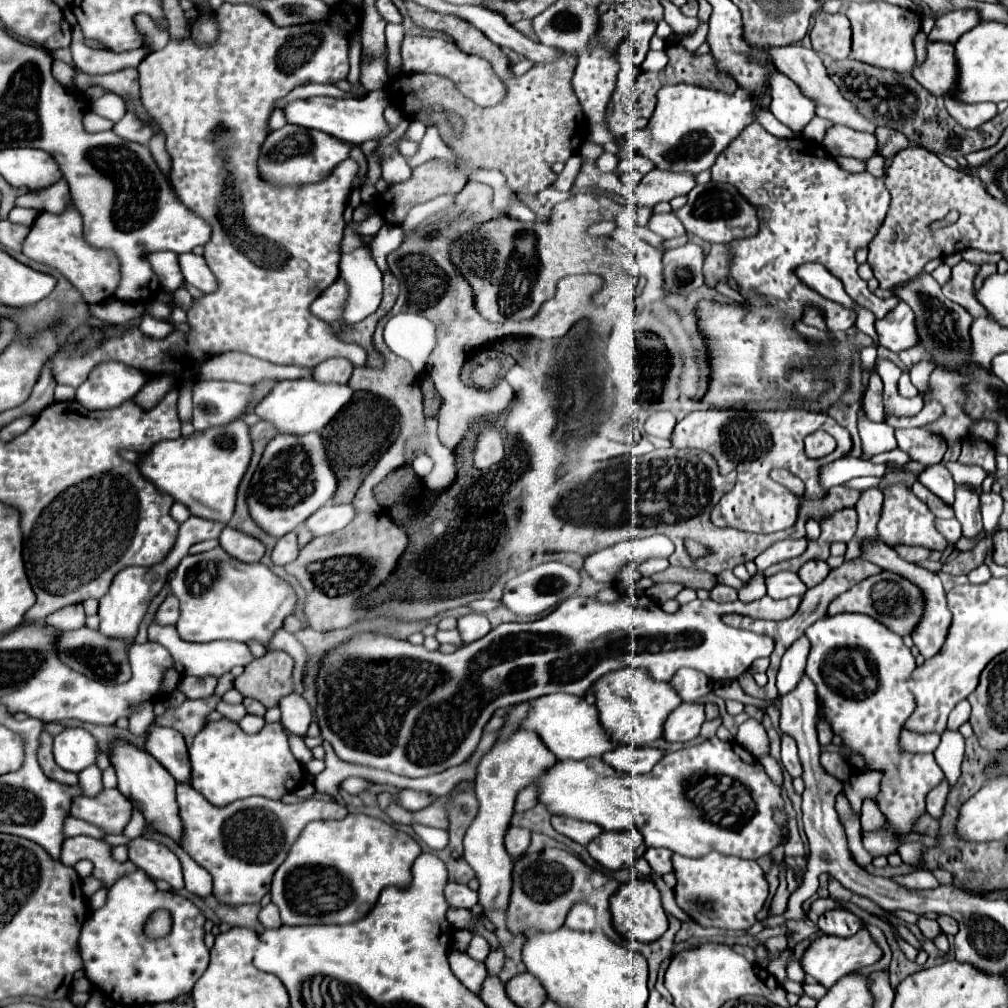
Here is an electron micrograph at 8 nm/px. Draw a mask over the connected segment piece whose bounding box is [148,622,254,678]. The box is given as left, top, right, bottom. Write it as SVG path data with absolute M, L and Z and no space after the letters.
M156 622L150 624L148 628L148 640L154 640L158 644L162 644L174 658L174 666L178 670L180 676L222 676L226 672L230 672L234 666L248 666L254 656L250 652L250 648L242 642L234 642L234 640L216 640L216 642L206 642L206 644L192 644L186 642L182 638L178 638L178 632L174 626L160 626Z

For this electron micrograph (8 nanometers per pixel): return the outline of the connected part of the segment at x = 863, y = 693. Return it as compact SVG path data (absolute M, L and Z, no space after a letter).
M836 614L832 618L822 618L806 630L806 638L810 640L806 676L816 684L818 698L822 702L818 718L830 724L834 736L842 738L844 748L864 758L864 770L882 772L880 792L874 796L874 802L884 814L886 826L874 832L862 830L862 844L874 858L890 856L898 852L902 836L912 834L912 826L918 822L920 816L926 814L926 794L944 780L944 774L938 768L934 754L910 754L898 746L904 722L906 718L910 718L910 712L916 706L914 696L904 692L904 686L910 682L910 676L916 668L916 660L898 634L894 634L874 618L862 614Z

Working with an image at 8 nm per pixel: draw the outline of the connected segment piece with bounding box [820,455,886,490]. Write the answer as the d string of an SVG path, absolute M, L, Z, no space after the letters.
M848 455L824 466L820 472L820 482L826 490L830 490L832 486L844 484L858 476L884 476L884 472L884 464L872 464L870 460L860 460Z

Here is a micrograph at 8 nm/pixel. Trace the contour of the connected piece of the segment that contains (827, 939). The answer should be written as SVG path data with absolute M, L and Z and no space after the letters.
M858 930L856 934L842 938L842 936L830 936L824 934L820 938L816 938L812 942L812 946L806 950L804 958L802 958L802 968L806 974L814 976L820 984L824 984L826 988L830 988L834 982L838 982L838 978L856 972L858 968L864 966L872 966L882 958L882 948L876 944L876 940L870 936L868 930Z

